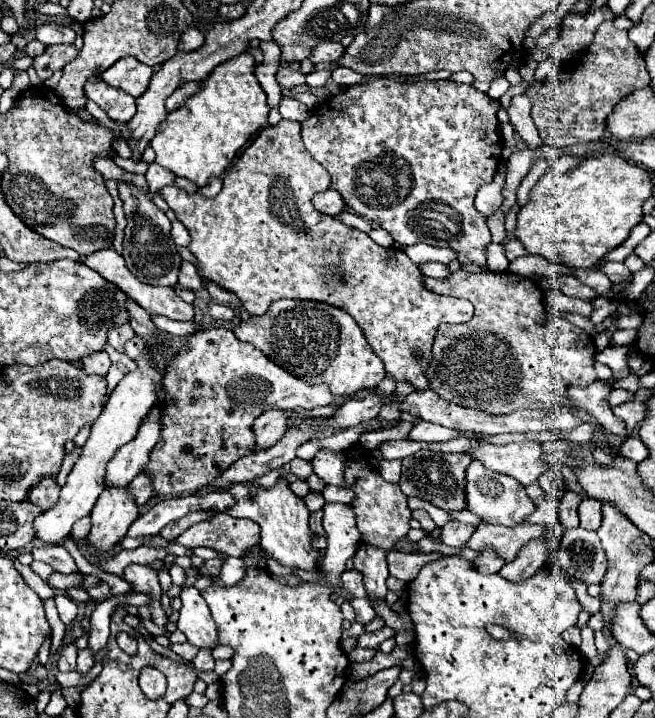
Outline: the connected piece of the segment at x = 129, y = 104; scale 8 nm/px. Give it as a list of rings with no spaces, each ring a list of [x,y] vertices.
[[[105,81],[85,83],[85,95],[95,101],[115,123],[127,123],[135,115],[135,97]]]

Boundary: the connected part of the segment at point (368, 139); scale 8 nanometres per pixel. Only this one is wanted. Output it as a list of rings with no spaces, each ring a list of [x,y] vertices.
[[[379,77],[371,83],[363,85],[353,85],[347,87],[343,93],[333,95],[325,101],[321,101],[313,111],[307,121],[301,123],[301,139],[311,153],[313,159],[317,159],[331,175],[331,189],[339,191],[345,205],[367,219],[373,219],[381,225],[381,229],[389,231],[391,237],[399,245],[415,245],[415,243],[427,243],[433,247],[447,247],[457,253],[459,263],[479,263],[485,265],[485,247],[491,243],[491,233],[485,223],[485,215],[477,213],[473,201],[475,193],[481,185],[487,185],[493,181],[493,175],[497,171],[497,165],[501,163],[501,137],[499,137],[499,121],[497,121],[497,111],[499,111],[499,101],[491,99],[487,93],[479,93],[471,85],[461,85],[453,81],[431,81],[431,83],[397,83],[387,77]]]

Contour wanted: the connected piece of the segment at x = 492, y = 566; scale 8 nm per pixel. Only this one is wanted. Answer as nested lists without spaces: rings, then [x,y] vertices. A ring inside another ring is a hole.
[[[483,549],[479,551],[479,555],[475,559],[471,559],[471,565],[479,571],[479,573],[497,573],[503,567],[503,561],[499,561],[501,557],[497,557],[493,553],[493,549]]]

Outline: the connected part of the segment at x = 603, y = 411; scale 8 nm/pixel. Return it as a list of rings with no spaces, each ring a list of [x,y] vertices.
[[[597,380],[593,385],[585,387],[571,387],[569,389],[569,401],[579,405],[581,409],[587,409],[589,413],[593,413],[593,417],[597,417],[597,421],[613,435],[617,437],[627,437],[627,427],[621,419],[617,419],[607,403],[607,393],[609,389],[613,389],[606,381]]]

